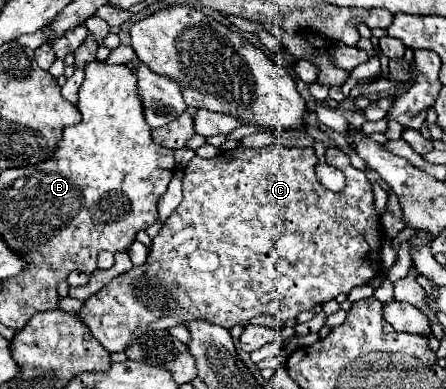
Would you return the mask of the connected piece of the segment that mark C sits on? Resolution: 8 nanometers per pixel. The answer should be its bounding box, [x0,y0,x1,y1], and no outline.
[81,146,385,352]

